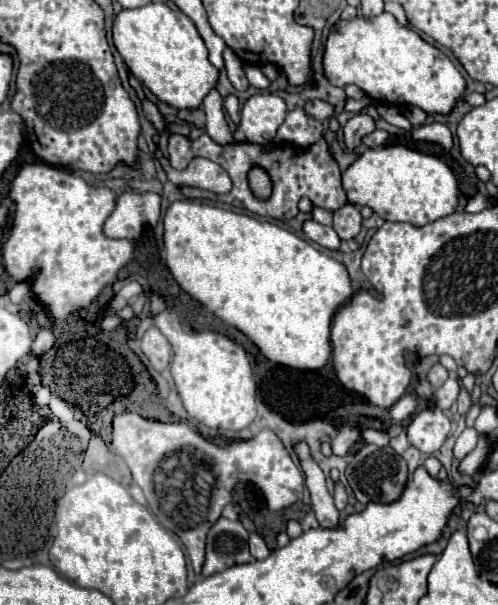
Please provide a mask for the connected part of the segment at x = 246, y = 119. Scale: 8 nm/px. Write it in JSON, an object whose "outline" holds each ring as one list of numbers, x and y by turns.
{"outline":[[254,94,240,112,240,124,234,132,238,142,268,144,286,118,286,102,278,94]]}

